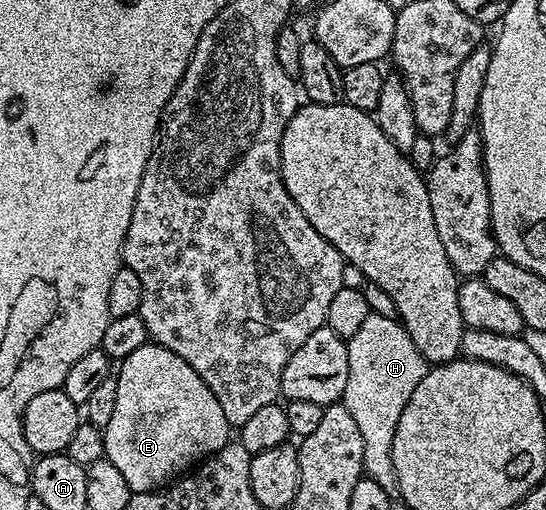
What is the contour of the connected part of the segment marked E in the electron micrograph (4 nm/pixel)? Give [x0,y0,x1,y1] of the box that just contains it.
[102,342,230,493]

